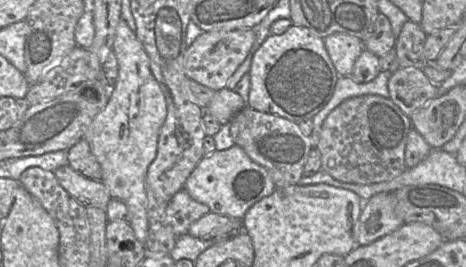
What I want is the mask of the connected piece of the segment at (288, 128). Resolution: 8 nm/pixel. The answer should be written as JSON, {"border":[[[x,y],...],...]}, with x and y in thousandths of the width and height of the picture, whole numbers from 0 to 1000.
{"border":[[[526,401],[500,438],[491,479],[504,539],[515,547],[541,603],[573,637],[594,704],[639,685],[650,659],[650,629],[670,539],[637,461],[590,427]]]}

